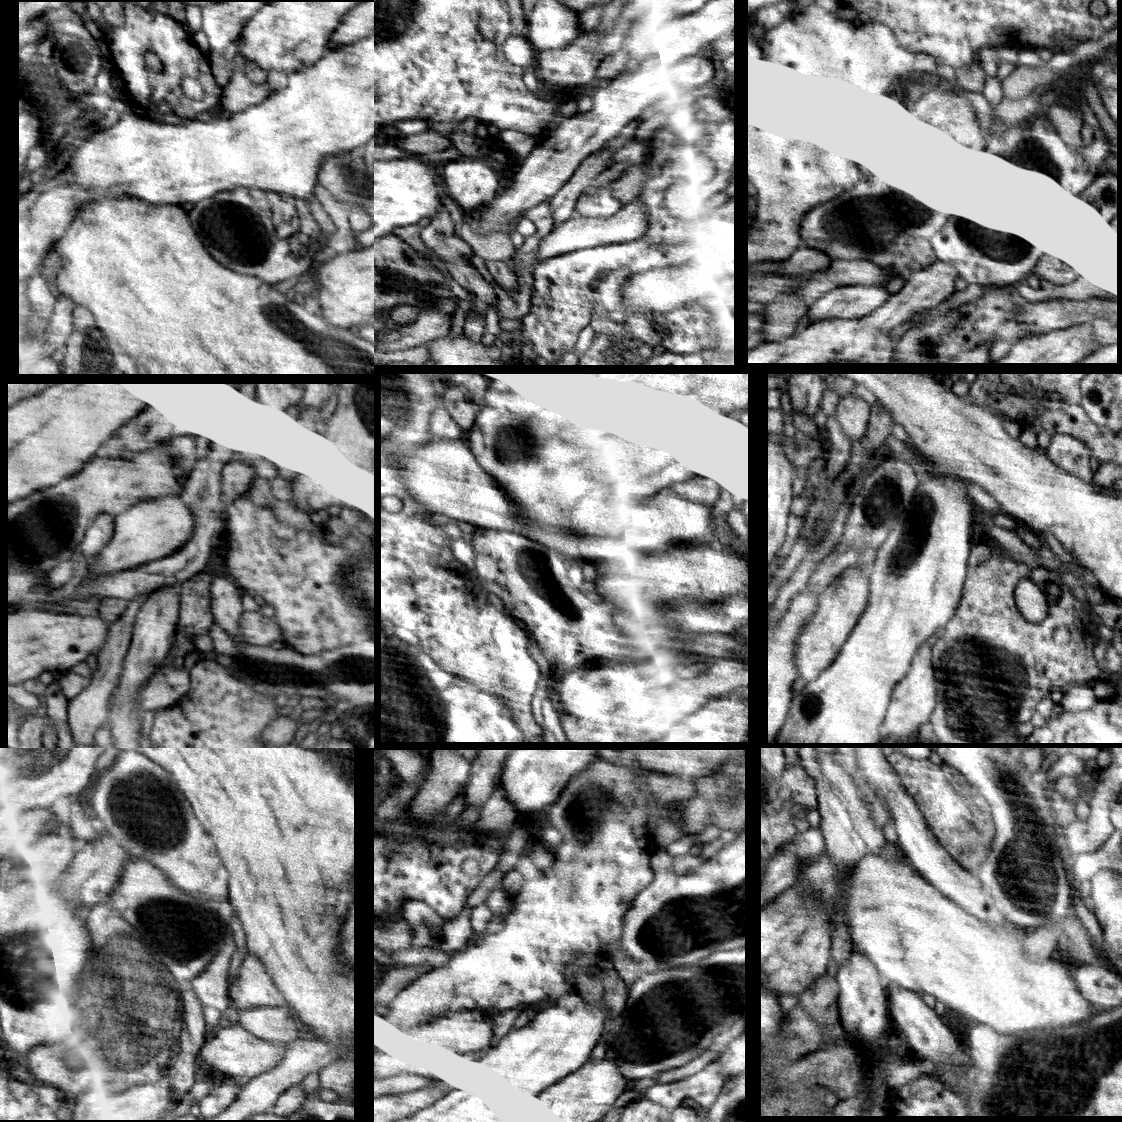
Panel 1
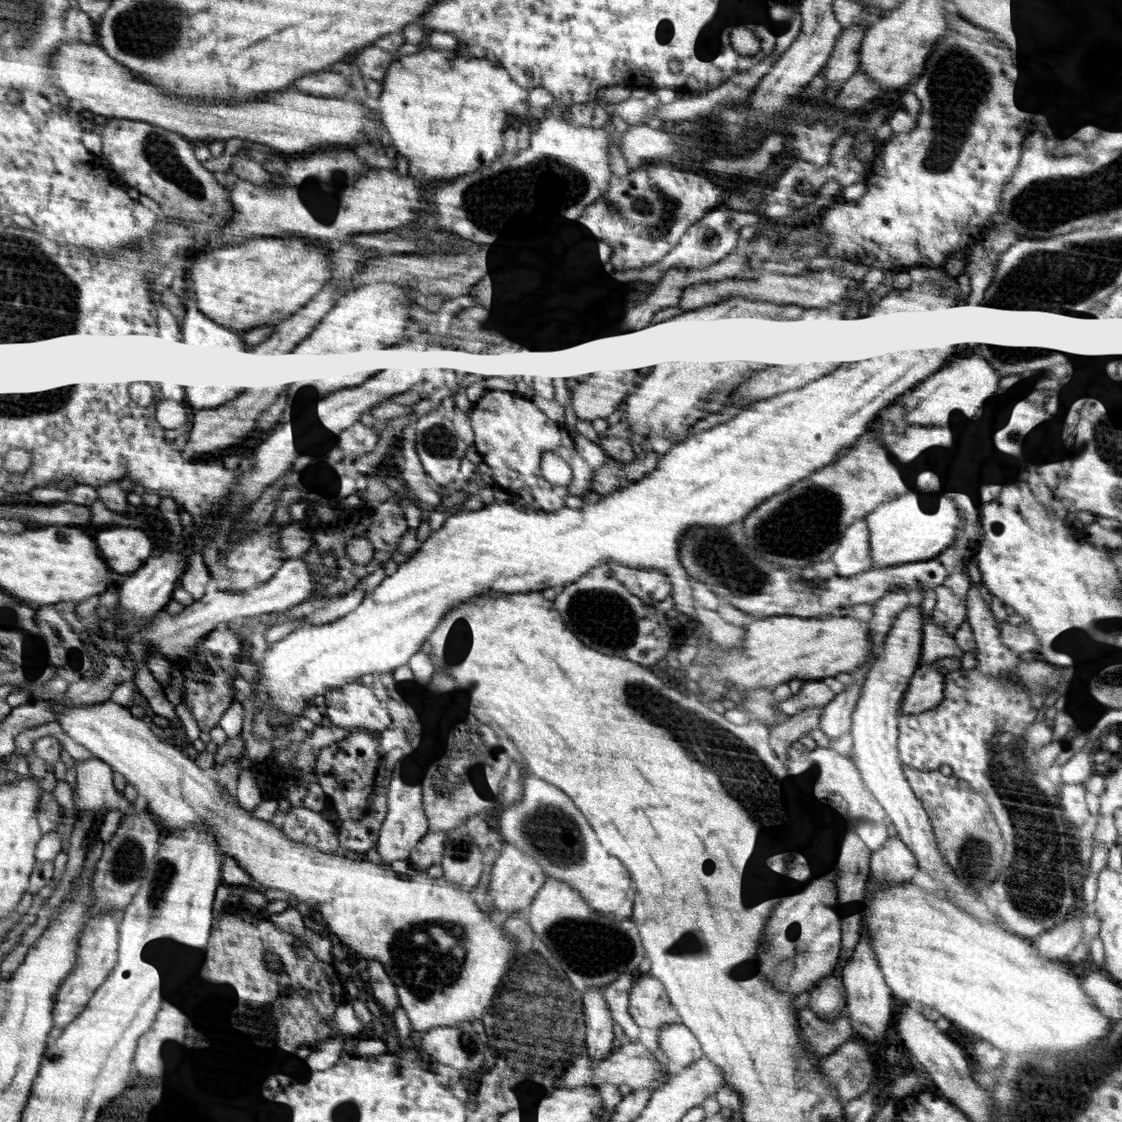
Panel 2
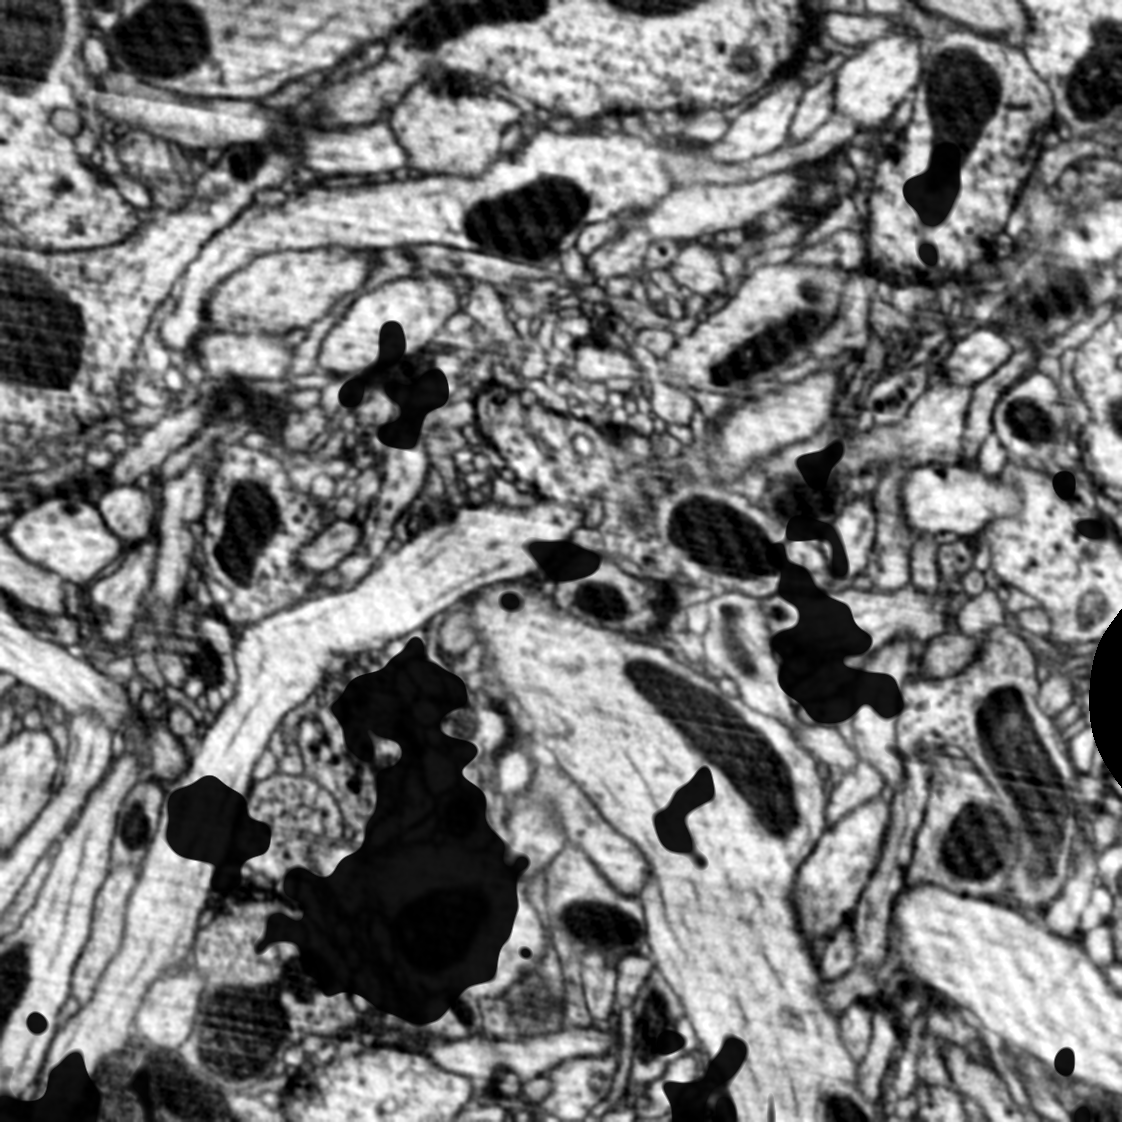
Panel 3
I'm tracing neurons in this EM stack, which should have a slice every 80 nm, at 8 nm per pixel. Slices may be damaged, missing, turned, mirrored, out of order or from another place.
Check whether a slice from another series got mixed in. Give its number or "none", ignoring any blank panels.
none

